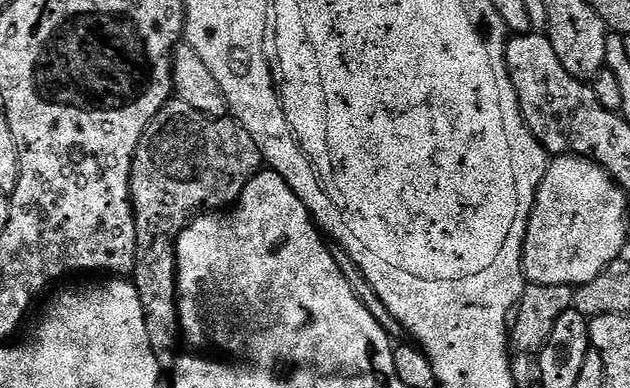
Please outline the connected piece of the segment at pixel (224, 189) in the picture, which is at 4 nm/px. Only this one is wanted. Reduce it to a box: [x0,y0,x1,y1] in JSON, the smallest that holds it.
[129,100,262,368]

